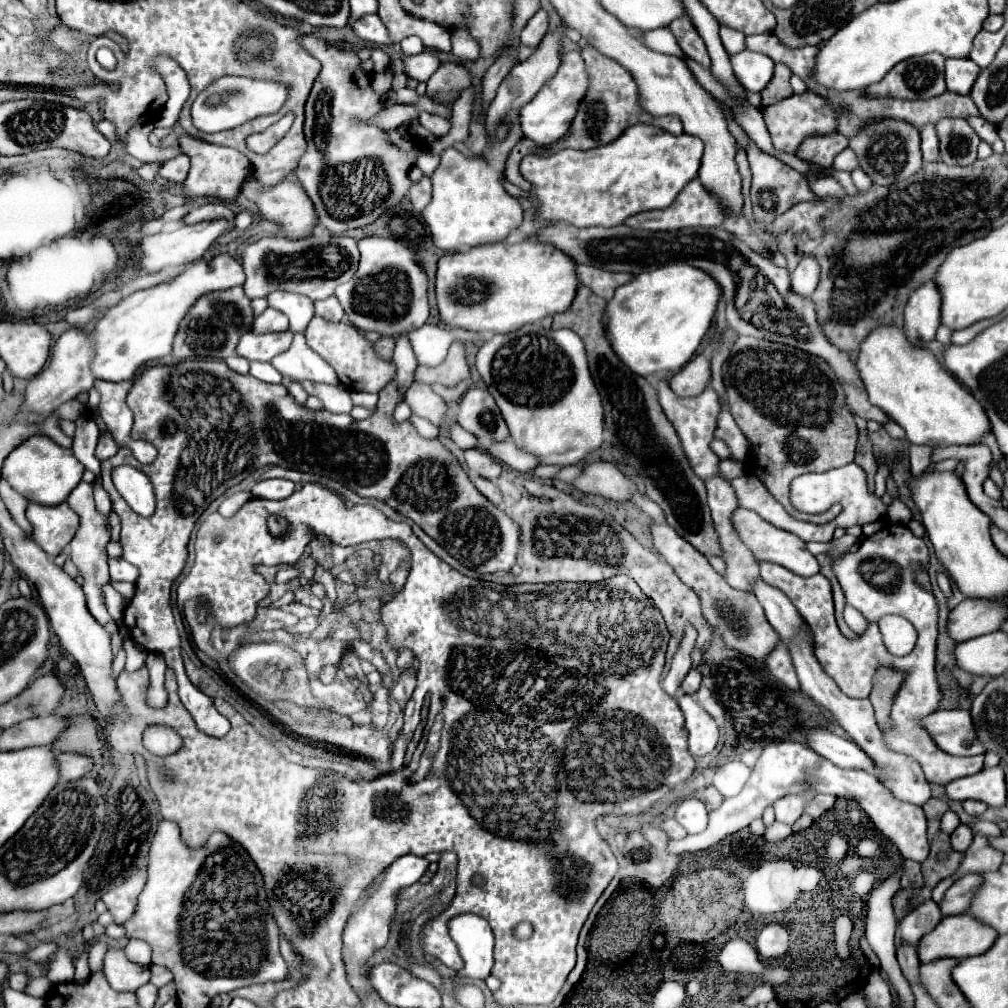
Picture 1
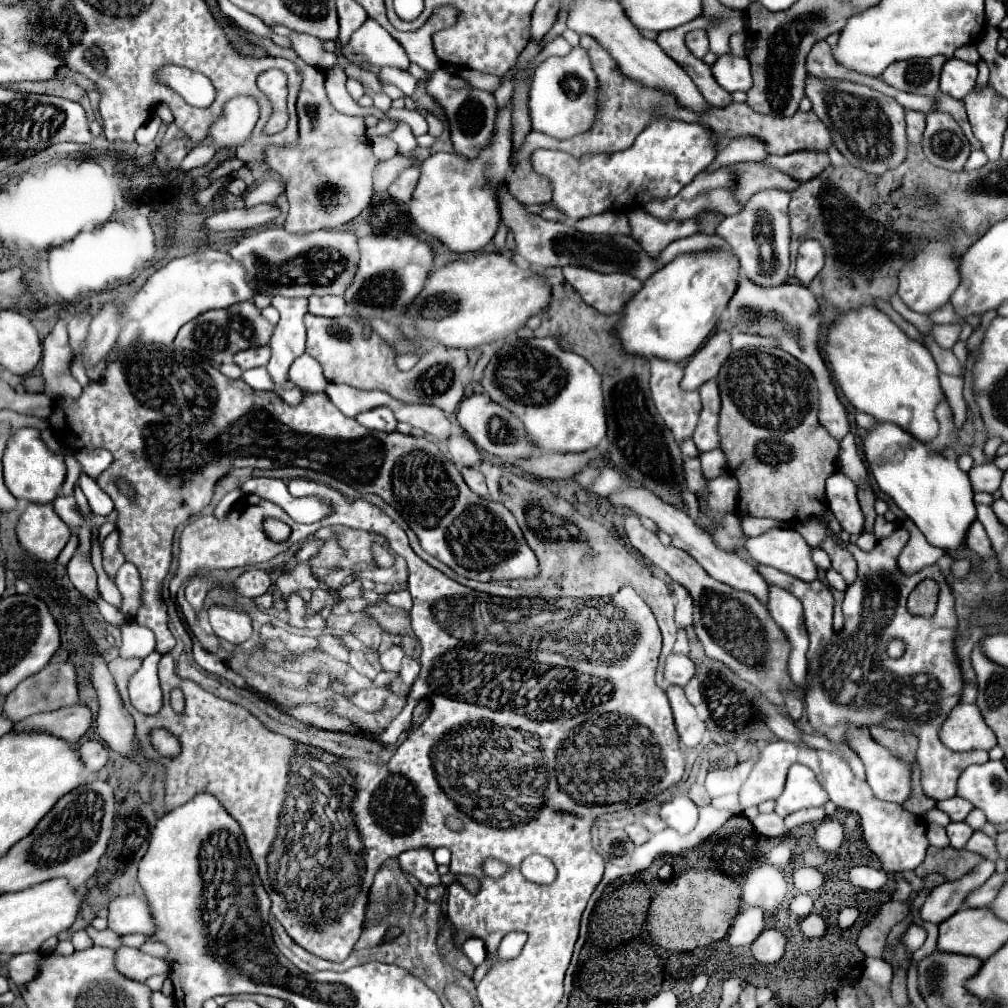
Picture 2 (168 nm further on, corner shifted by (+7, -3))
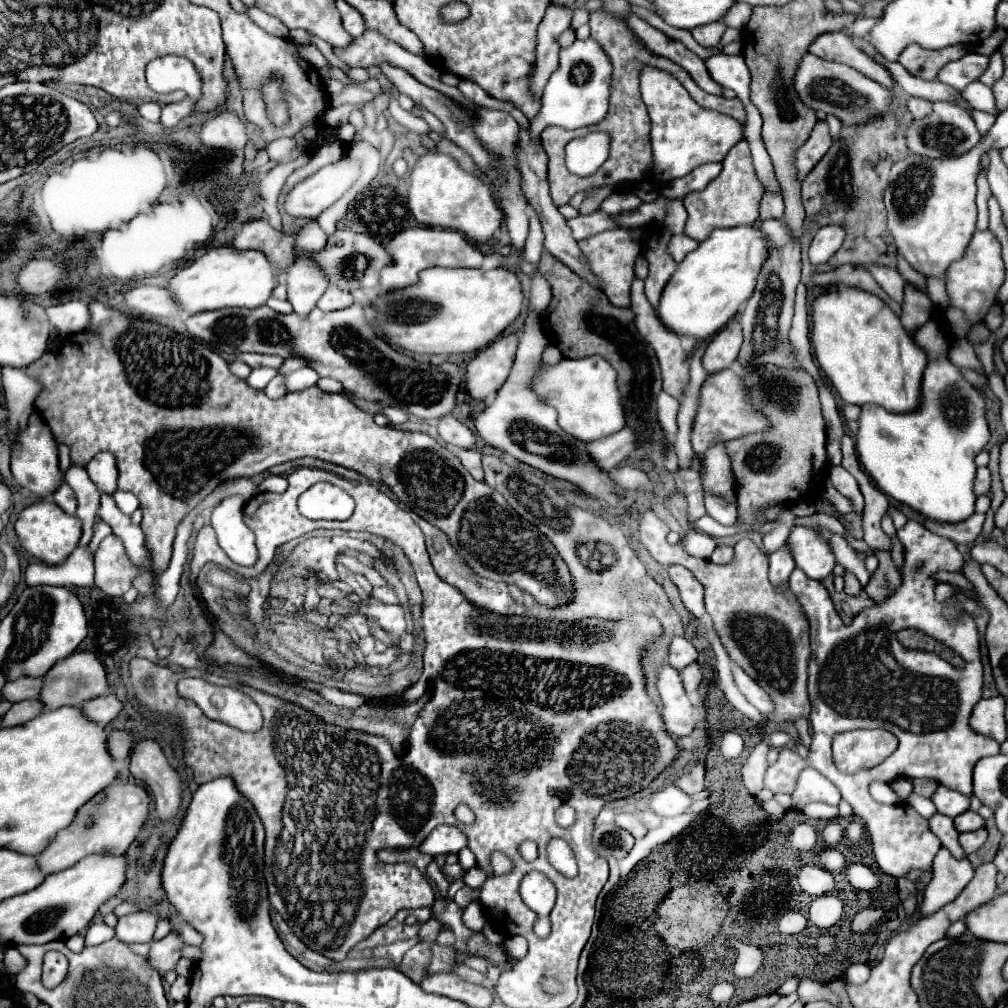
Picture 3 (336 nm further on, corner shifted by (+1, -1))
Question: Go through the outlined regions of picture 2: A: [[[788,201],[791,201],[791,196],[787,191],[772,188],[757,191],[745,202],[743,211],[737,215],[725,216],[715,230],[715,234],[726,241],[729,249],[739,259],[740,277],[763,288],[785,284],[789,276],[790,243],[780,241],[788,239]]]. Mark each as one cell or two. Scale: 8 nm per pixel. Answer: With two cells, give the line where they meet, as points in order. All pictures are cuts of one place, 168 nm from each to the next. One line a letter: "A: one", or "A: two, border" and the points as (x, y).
A: one

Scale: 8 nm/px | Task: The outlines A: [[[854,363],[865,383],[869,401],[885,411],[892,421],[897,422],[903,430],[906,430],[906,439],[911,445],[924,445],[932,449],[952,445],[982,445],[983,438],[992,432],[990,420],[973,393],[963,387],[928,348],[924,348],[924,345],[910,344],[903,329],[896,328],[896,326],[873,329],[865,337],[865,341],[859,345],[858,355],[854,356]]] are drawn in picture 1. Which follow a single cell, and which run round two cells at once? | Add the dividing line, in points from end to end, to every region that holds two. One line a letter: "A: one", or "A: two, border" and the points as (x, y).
A: one

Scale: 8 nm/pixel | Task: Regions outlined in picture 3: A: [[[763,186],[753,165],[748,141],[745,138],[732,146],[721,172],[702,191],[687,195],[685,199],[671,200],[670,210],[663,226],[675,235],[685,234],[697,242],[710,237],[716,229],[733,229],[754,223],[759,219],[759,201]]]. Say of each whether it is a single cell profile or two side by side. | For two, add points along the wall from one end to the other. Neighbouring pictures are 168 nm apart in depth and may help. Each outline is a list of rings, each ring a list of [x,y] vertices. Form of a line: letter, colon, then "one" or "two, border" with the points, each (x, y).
A: two, border (684, 199), (684, 210), (686, 212), (684, 233)

